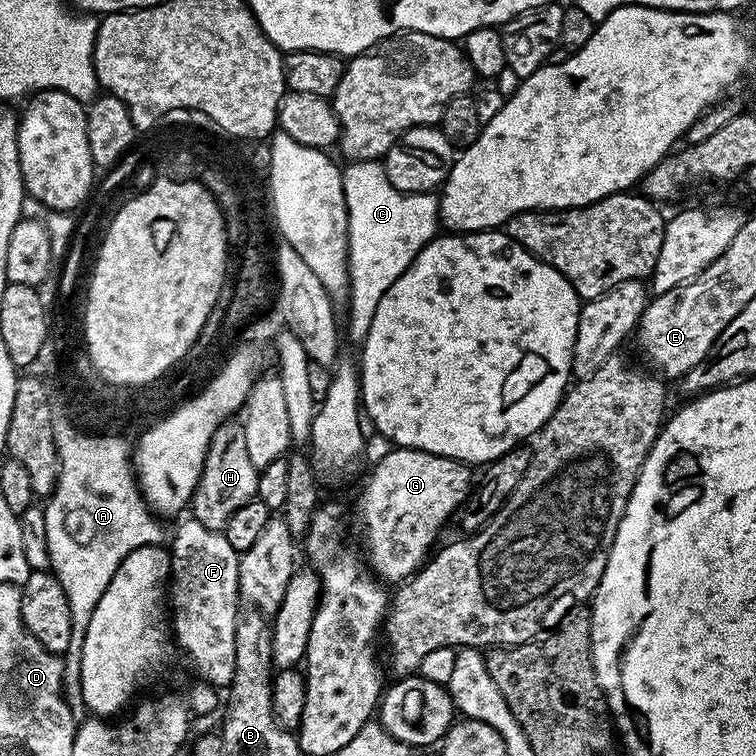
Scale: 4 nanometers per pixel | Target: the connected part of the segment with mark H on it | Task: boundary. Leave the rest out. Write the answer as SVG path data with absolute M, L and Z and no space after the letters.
M221 423L220 428L212 436L212 441L206 454L204 469L198 478L198 486L194 490L190 505L191 519L198 521L202 526L206 526L206 530L214 530L215 532L223 532L224 527L230 522L230 518L234 518L234 514L238 510L242 510L242 506L246 506L246 502L256 499L258 478L260 477L254 462L250 462L250 453L246 450L246 434L244 433L243 423L228 423Z

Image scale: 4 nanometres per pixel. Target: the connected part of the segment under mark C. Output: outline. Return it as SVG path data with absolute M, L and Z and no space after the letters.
M353 160L347 166L349 168L345 167L342 172L344 197L346 198L346 210L348 211L348 307L346 315L348 315L348 328L352 331L353 338L356 339L356 342L363 342L370 330L370 322L374 322L374 310L378 310L378 302L382 302L386 290L390 290L390 286L394 286L394 282L398 282L398 278L410 266L410 262L414 262L414 258L437 235L438 225L440 224L440 201L432 194L423 196L394 190L394 186L390 186L390 178L386 178L383 163L375 160Z

